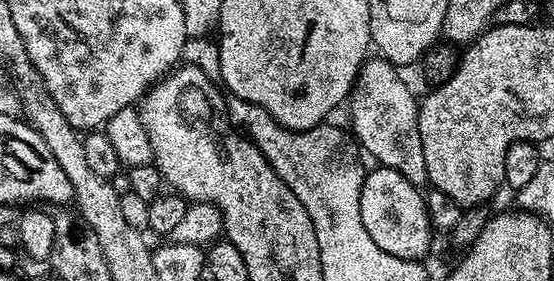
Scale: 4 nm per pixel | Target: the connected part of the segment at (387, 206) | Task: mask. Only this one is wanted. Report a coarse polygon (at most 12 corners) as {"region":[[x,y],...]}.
{"region":[[379,164],[365,173],[374,244],[424,260],[434,231],[421,187]]}

